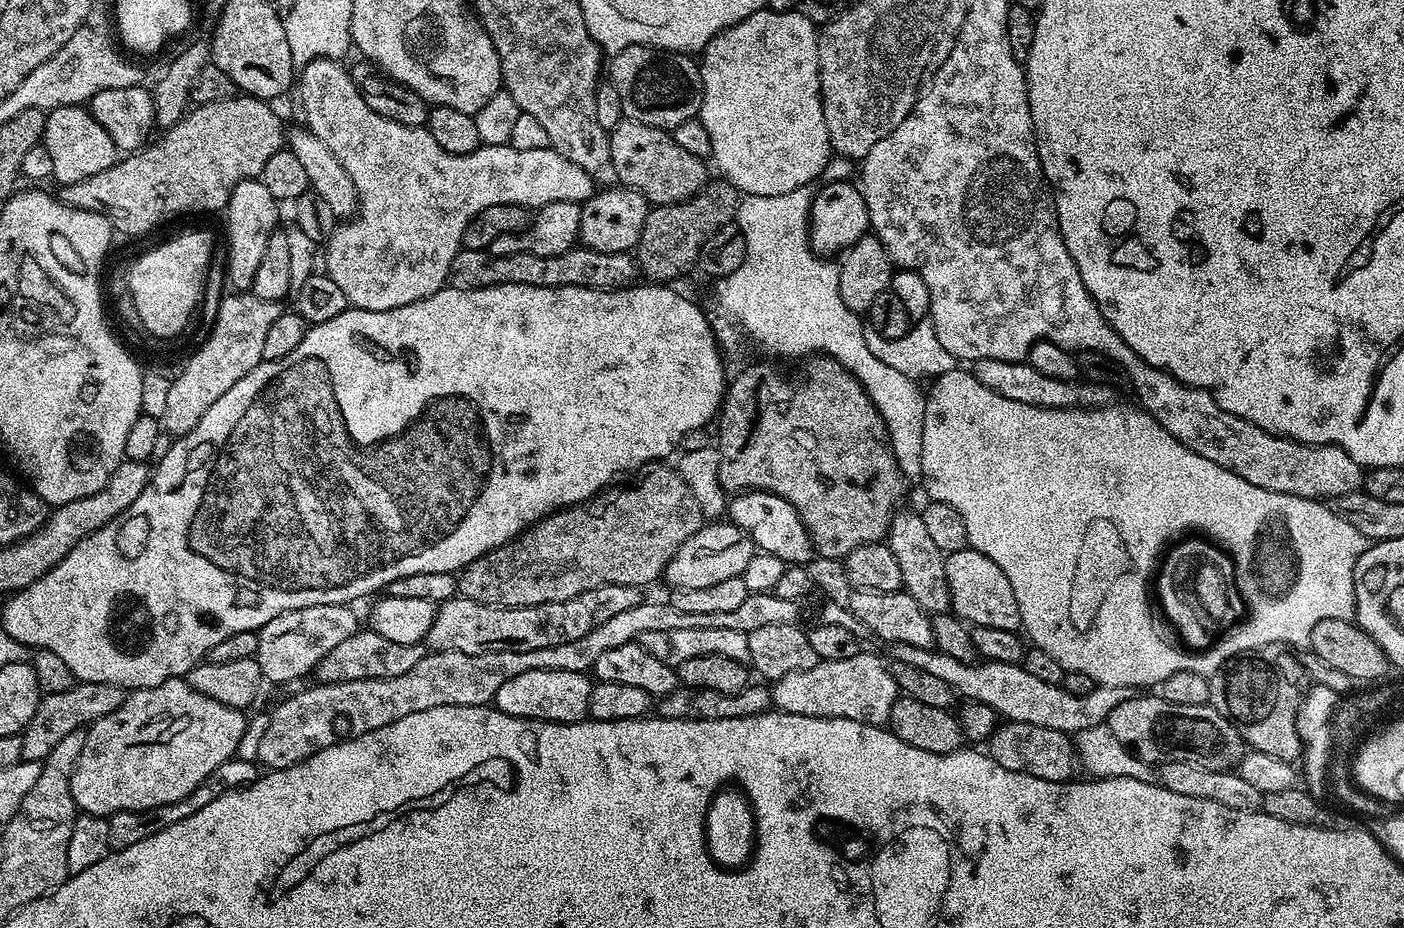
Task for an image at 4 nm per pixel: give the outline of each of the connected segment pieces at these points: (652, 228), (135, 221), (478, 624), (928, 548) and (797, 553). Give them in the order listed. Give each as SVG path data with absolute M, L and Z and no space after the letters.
M723 178L709 179L707 184L688 200L677 204L657 204L649 207L642 234L634 249L634 259L639 271L644 272L652 282L676 282L680 275L696 264L702 250L702 242L710 234L722 230L722 226L733 223L740 205L742 194L728 180Z
M237 94L222 102L196 104L184 113L175 126L163 133L164 137L157 144L149 143L140 151L117 159L116 163L102 170L102 174L63 185L59 189L58 199L75 208L101 212L112 221L117 233L125 232L128 236L144 236L163 220L180 216L183 212L219 213L226 208L234 188L243 180L259 178L266 161L285 147L286 127L272 108L275 107L269 101L247 94Z
M603 584L569 600L525 608L495 608L467 600L458 594L437 607L426 644L434 652L458 654L525 652L562 646L566 642L574 642L574 638L582 638L582 634L590 634L590 630L630 607L638 606L642 601L640 592L641 589L635 584Z
M897 511L896 515L892 517L892 524L888 527L888 535L886 537L888 548L894 554L894 558L898 558L898 566L902 569L903 591L908 592L910 598L914 598L914 602L918 602L918 606L922 606L924 612L935 614L949 611L952 599L946 582L946 566L944 565L946 553L938 550L938 546L931 540L929 532L926 531L926 522L923 515L919 511L904 511Z
M747 491L727 501L726 516L730 523L743 530L759 551L774 554L774 558L782 558L784 565L807 565L813 559L814 549L802 518L798 518L798 510L794 510L786 498L778 498L769 492Z

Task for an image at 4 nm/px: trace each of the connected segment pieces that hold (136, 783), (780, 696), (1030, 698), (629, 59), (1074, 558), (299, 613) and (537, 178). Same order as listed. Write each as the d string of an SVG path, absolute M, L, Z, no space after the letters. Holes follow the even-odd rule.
M184 678L164 680L162 686L129 691L114 714L98 718L87 729L88 737L70 778L70 790L77 809L89 816L109 816L115 812L150 810L186 798L186 794L214 774L222 762L239 753L236 751L248 728L244 715L241 709L206 698L206 694L194 690Z
M868 650L839 662L817 660L810 670L798 670L771 681L770 691L773 705L782 712L810 718L850 718L854 722L877 726L887 725L898 695L891 667Z
M905 644L891 645L892 660L906 662L909 666L919 666L929 674L942 678L953 690L960 692L968 702L985 704L996 711L997 717L1005 721L1030 722L1030 726L1046 726L1049 730L1058 730L1075 734L1082 730L1101 727L1107 721L1110 710L1118 706L1118 702L1126 702L1134 695L1133 689L1122 686L1102 685L1090 690L1090 694L1070 694L1060 684L1051 684L1038 674L1030 674L1023 663L1007 664L984 660L974 664L958 662L958 658L950 658L950 654L932 648L915 648Z
M631 44L611 57L612 65L607 65L610 83L618 90L618 98L622 101L622 113L627 119L642 122L646 126L654 126L671 130L687 120L699 117L704 87L699 63L691 55L682 52L665 52L646 44Z
M964 366L954 370L946 370L946 374L937 376L931 381L924 401L924 425L922 426L922 485L929 492L931 499L951 506L962 518L962 526L966 528L967 547L986 554L1006 574L1010 586L1014 589L1014 602L1018 602L1020 628L1023 635L1037 648L1112 648L1112 652L1144 652L1144 660L1152 660L1152 680L1159 685L1163 681L1160 676L1170 678L1170 674L1178 674L1178 670L1194 670L1194 674L1211 677L1221 664L1246 650L1274 642L1284 642L1293 648L1302 648L1308 644L1318 622L1324 618L1342 618L1352 620L1356 614L1356 591L1354 590L1354 566L1358 558L1369 546L1369 541L1350 522L1345 522L1335 507L1318 500L1298 498L1294 494L1278 494L1274 490L1262 490L1262 486L1250 486L1246 478L1238 478L1230 470L1218 466L1218 462L1210 462L1210 458L1202 458L1202 454L1194 454L1178 438L1174 438L1159 422L1139 407L1116 408L1117 406L1101 406L1098 408L1039 408L1026 406L1026 402L1013 402L1011 398L1002 398L1002 394L994 394L994 390L986 390L977 379L975 371L968 372ZM1180 528L1205 528L1213 536L1220 536L1232 552L1236 552L1236 564L1240 564L1240 586L1246 595L1248 613L1243 620L1243 627L1230 630L1224 643L1210 654L1184 656L1172 644L1172 636L1168 636L1168 628L1160 624L1160 628L1152 628L1152 616L1148 616L1148 604L1144 604L1144 576L1148 576L1148 564L1152 564L1152 556L1156 556L1156 548L1172 536L1172 532L1180 532Z
M319 604L318 606L306 606L298 610L290 610L278 614L278 618L270 618L266 626L259 628L260 637L258 638L258 650L255 660L260 667L261 677L272 684L288 684L291 680L300 680L304 675L311 673L338 646L341 642L346 642L346 638L353 636L358 630L356 616L352 613L353 609L347 604Z
M315 60L305 64L301 71L304 73L301 76L299 73L298 76L298 88L300 84L300 104L304 107L303 123L314 135L322 138L322 142L326 142L326 146L330 146L334 158L338 158L338 162L342 162L342 166L346 166L346 174L350 174L350 182L354 182L356 187L358 211L355 216L337 223L336 228L332 231L332 237L326 242L328 253L325 256L323 253L322 256L322 264L328 267L325 268L326 274L338 285L338 290L342 290L342 294L346 294L351 307L361 308L367 312L394 310L398 306L410 306L410 302L418 302L445 287L448 284L450 262L454 262L454 258L460 253L466 234L466 226L472 221L474 214L486 210L486 206L521 204L523 208L539 210L550 202L565 200L566 202L580 204L592 196L594 191L594 185L592 185L593 173L582 170L580 166L574 166L574 162L562 158L562 154L558 154L551 146L536 150L518 150L512 148L509 143L502 145L485 144L474 149L470 154L450 154L446 150L442 150L442 146L438 146L438 142L434 142L434 138L430 138L427 127L402 126L402 122L390 122L390 118L382 118L382 114L374 114L374 110L370 110L370 106L366 106L359 88L352 80L351 71L347 67L343 68L344 66L343 63L334 60Z

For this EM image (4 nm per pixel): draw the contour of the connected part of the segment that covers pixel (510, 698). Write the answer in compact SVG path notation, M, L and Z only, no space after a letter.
M526 670L526 674L518 674L502 682L496 695L494 706L502 714L510 714L514 718L524 720L545 720L548 724L576 724L588 716L590 706L590 694L593 681L582 672L570 670Z

